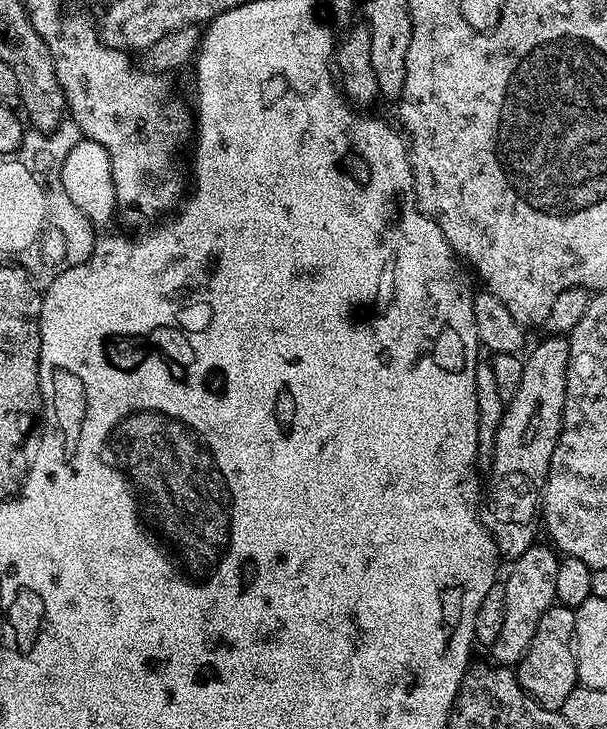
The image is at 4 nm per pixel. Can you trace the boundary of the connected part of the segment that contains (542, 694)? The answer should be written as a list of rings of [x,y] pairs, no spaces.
[[[555,603],[542,614],[542,622],[538,622],[538,630],[534,630],[534,638],[521,658],[520,663],[515,665],[514,675],[520,687],[533,696],[544,708],[559,710],[570,698],[570,690],[578,687],[576,678],[576,653],[574,651],[574,633],[576,630],[576,613],[573,609],[567,608],[565,604]]]

